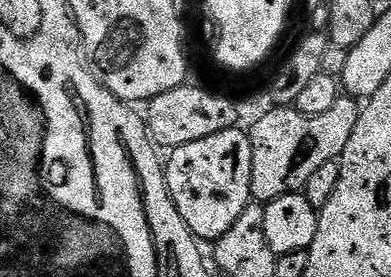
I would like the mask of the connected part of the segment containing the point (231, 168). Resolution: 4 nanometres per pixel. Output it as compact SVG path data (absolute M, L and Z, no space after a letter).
M240 127L218 131L218 135L173 149L167 156L164 178L178 215L193 237L215 243L254 201L250 191L252 148L247 132Z

